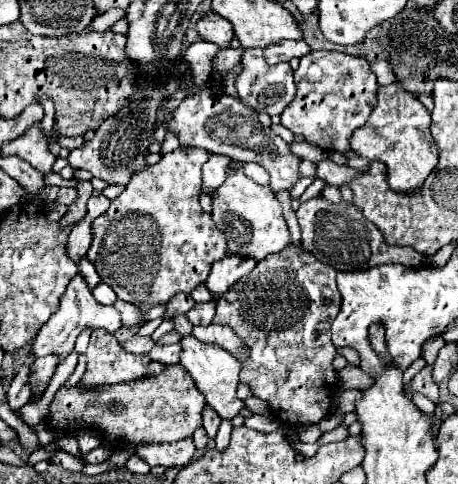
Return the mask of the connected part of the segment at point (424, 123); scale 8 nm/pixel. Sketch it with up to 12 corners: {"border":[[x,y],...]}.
{"border":[[401,86],[377,92],[351,148],[417,194],[437,166],[431,114]]}

